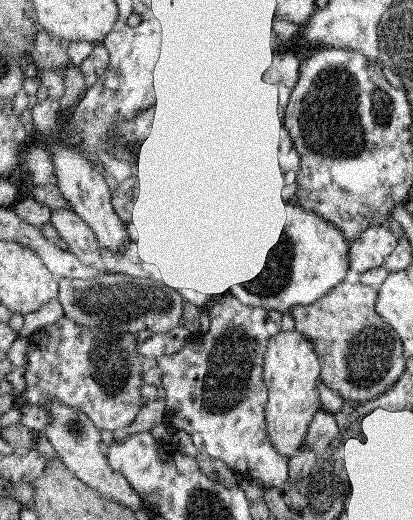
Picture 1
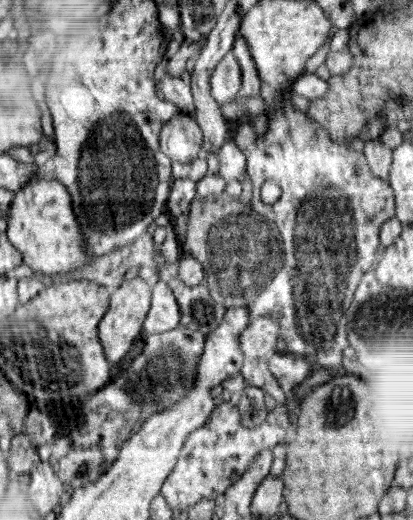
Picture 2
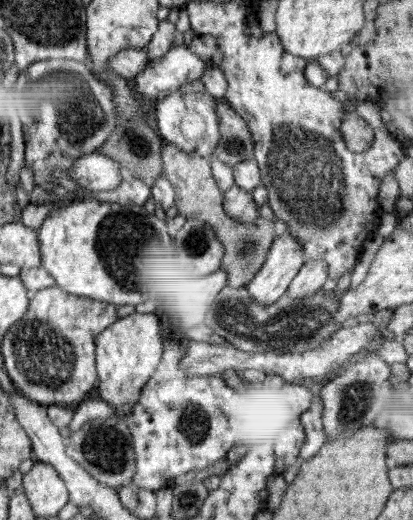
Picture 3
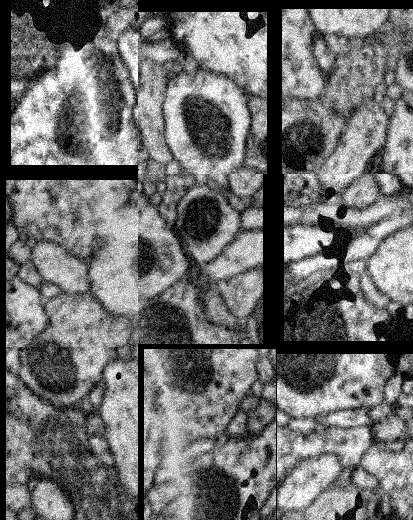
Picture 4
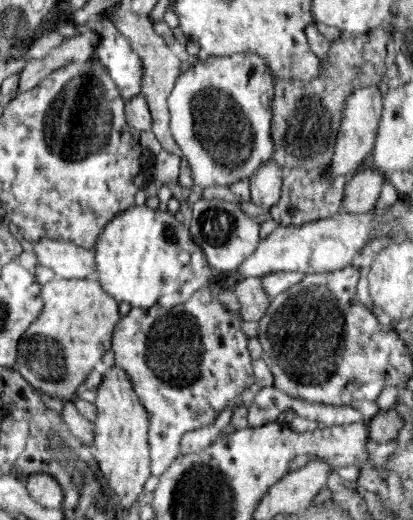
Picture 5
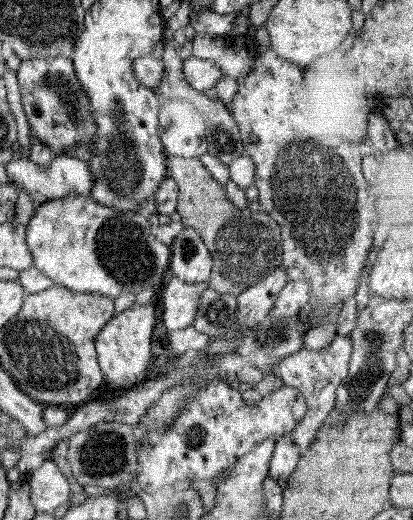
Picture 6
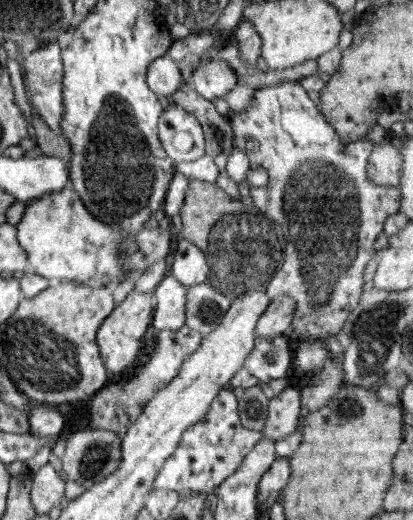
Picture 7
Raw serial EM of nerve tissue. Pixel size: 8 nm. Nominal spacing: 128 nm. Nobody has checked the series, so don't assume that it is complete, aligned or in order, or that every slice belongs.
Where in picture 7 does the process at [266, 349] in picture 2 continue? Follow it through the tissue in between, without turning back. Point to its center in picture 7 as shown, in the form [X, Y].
[273, 323]

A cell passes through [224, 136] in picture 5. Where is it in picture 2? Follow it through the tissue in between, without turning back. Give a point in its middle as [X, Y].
[181, 139]

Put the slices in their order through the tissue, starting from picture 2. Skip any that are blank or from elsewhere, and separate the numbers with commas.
2, 7, 6, 3, 1, 4, 5

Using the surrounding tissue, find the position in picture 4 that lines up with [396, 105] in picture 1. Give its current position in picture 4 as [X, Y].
[29, 103]

